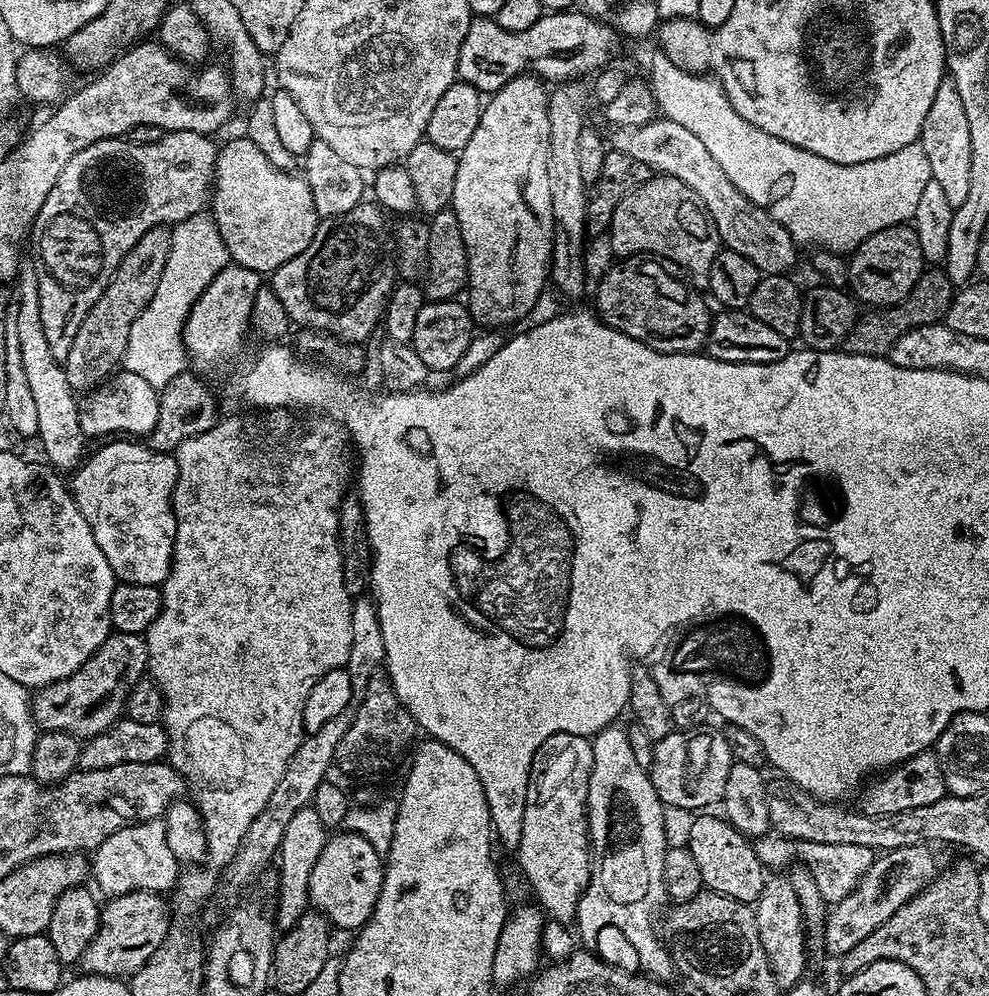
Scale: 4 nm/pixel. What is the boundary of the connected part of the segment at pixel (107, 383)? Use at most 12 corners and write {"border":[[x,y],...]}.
{"border":[[120,370],[79,397],[85,437],[144,438],[158,422],[150,382]]}

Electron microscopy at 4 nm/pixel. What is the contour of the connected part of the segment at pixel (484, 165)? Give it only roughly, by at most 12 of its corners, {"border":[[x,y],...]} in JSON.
{"border":[[549,89],[487,97],[451,211],[466,307],[516,324],[552,263]]}

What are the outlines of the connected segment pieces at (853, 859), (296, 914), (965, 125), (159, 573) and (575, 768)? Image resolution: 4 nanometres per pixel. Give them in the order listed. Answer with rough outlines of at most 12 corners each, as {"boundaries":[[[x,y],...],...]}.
{"boundaries":[[[759,837],[768,870],[799,862],[827,904],[860,885],[874,859],[866,846]],[[312,807],[282,834],[274,924],[309,911],[308,883],[330,832]],[[945,78],[918,143],[953,210],[970,190],[970,122]],[[116,438],[71,493],[117,581],[163,585],[175,455]],[[589,737],[534,754],[514,856],[552,922],[592,873]]]}

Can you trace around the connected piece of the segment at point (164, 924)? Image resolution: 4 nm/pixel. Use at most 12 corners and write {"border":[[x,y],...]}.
{"border":[[159,892],[111,897],[78,962],[90,976],[131,977],[174,916]]}

